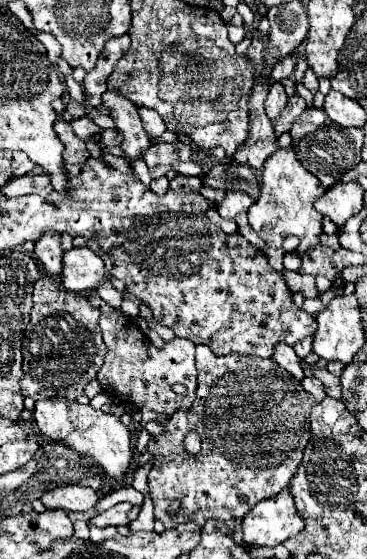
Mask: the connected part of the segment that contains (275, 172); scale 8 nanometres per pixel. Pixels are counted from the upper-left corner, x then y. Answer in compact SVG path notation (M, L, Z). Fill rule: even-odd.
M278 149L264 163L260 199L250 205L248 223L266 241L268 247L282 247L284 237L296 235L300 239L300 245L296 247L296 255L304 255L304 251L320 243L322 215L314 211L312 203L318 197L322 197L324 191L326 189L322 187L318 177L300 165L292 149Z

